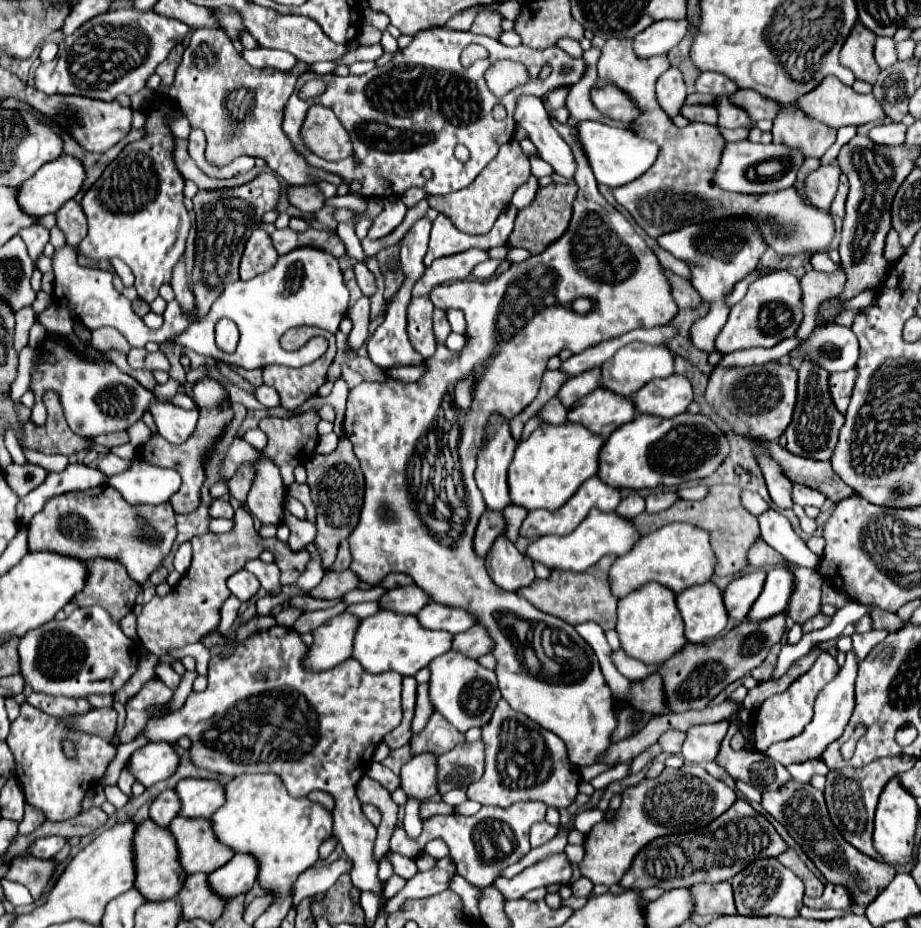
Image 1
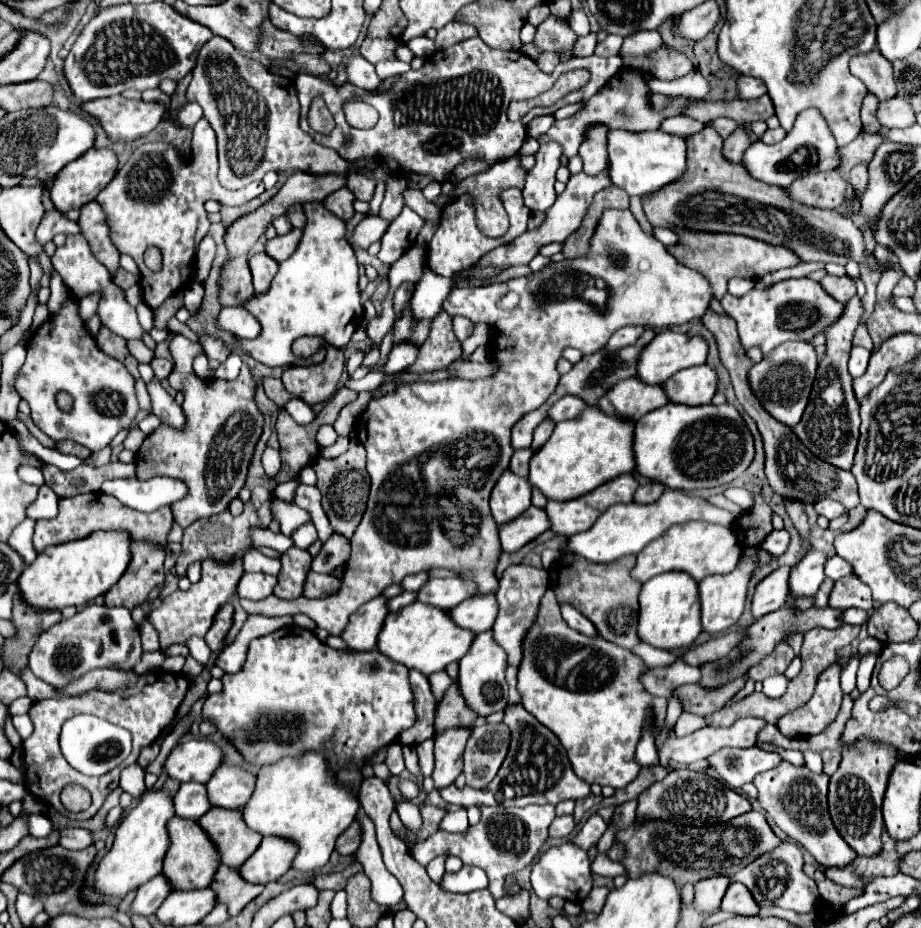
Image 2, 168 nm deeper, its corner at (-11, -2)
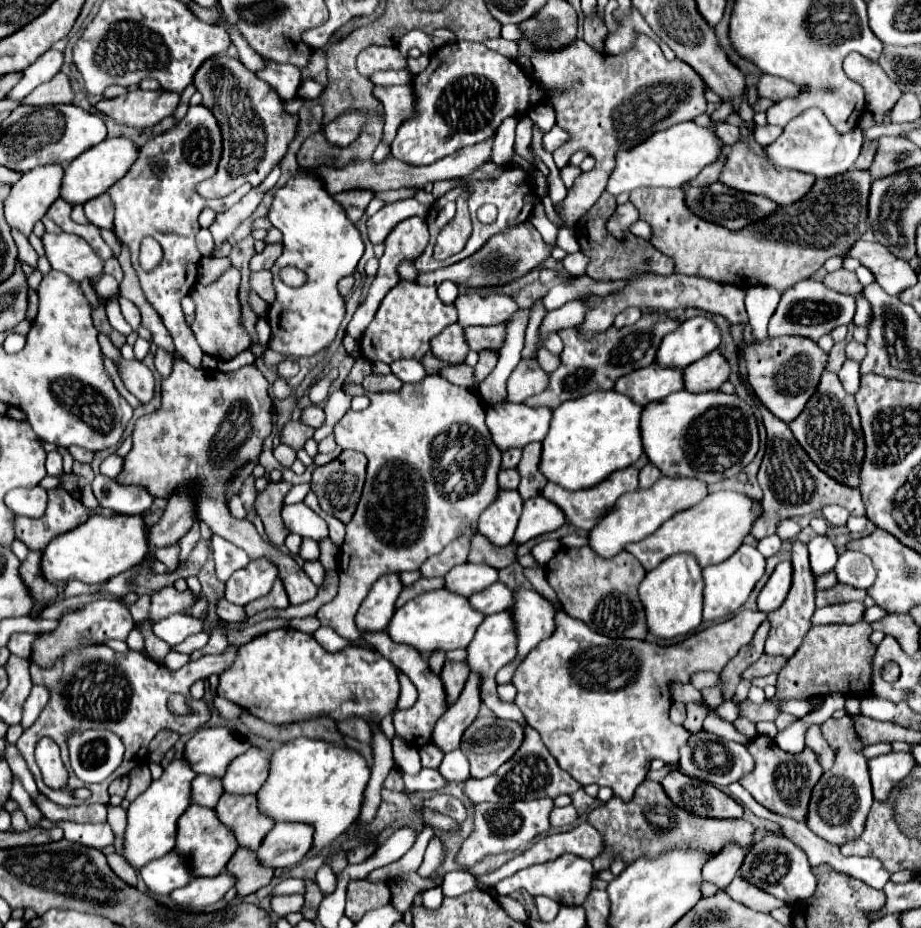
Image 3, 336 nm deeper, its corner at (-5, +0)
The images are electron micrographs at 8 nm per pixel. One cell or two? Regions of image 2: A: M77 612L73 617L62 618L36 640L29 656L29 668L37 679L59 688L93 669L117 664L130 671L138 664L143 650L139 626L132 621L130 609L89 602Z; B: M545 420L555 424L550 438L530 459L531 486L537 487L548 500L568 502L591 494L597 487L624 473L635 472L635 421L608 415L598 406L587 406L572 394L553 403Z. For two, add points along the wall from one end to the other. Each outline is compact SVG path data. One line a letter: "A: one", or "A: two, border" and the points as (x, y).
A: one
B: two, border (586, 405), (576, 416), (560, 420), (555, 424)

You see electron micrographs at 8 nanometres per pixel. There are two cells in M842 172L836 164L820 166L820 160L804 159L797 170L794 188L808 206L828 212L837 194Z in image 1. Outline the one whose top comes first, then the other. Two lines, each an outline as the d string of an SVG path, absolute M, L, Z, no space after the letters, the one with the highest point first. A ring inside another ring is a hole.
M809 158L809 159L804 159L803 163L797 170L797 175L796 175L796 182L794 185L794 188L797 191L797 194L799 194L799 197L803 200L803 203L808 206L812 206L811 200L808 199L806 196L806 191L804 190L804 183L807 179L807 176L809 176L813 171L816 171L818 167L820 166L820 160L819 159L814 159L814 158Z
M836 164L819 166L804 183L806 196L811 200L812 207L828 212L833 198L837 194L842 172Z

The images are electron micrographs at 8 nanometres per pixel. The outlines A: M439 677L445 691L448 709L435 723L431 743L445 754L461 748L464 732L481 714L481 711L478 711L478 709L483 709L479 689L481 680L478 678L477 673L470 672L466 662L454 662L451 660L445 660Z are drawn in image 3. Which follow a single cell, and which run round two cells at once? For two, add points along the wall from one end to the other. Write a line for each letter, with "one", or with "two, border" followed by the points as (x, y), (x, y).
A: two, border (471, 672), (467, 676), (460, 694), (448, 706)

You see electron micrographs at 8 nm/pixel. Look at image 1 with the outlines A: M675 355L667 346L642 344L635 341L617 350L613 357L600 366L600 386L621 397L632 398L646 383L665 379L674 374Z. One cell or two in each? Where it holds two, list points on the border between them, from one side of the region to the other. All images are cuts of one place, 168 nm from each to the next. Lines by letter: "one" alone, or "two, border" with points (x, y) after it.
A: one

